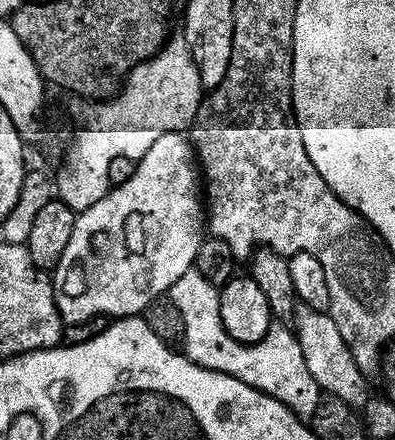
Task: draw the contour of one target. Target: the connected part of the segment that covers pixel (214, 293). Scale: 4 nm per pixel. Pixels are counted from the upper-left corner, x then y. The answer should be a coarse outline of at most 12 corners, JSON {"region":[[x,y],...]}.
{"region":[[197,270],[172,286],[185,355],[276,398],[304,422],[322,405],[289,327],[236,342]]}

